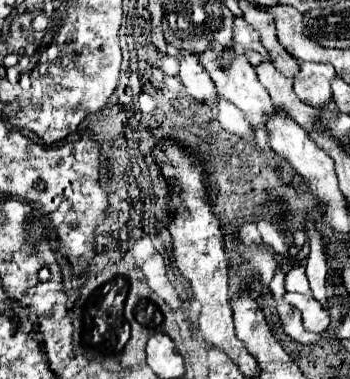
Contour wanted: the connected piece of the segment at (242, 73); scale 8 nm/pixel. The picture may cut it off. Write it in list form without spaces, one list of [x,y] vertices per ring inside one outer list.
[[[211,44],[209,50],[199,56],[199,62],[201,62],[203,68],[209,72],[211,80],[213,80],[213,84],[215,84],[215,88],[217,88],[217,94],[219,94],[221,98],[225,98],[227,102],[231,102],[233,106],[237,106],[237,108],[245,114],[245,120],[251,124],[251,128],[253,128],[255,132],[263,130],[263,122],[265,122],[267,114],[271,114],[273,104],[271,104],[271,98],[269,98],[267,90],[265,90],[263,84],[259,84],[259,80],[257,80],[255,68],[247,62],[247,58],[245,58],[243,54],[235,54],[235,52],[233,52],[233,62],[231,62],[231,66],[229,66],[227,70],[221,70],[221,68],[219,68],[217,52],[219,52],[219,46]]]

